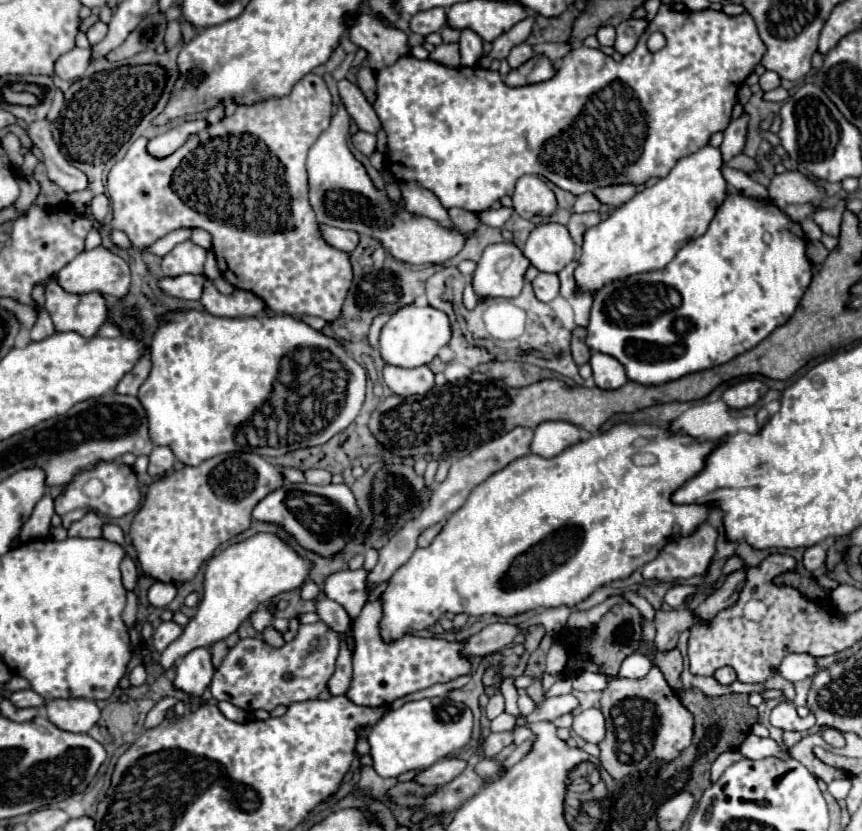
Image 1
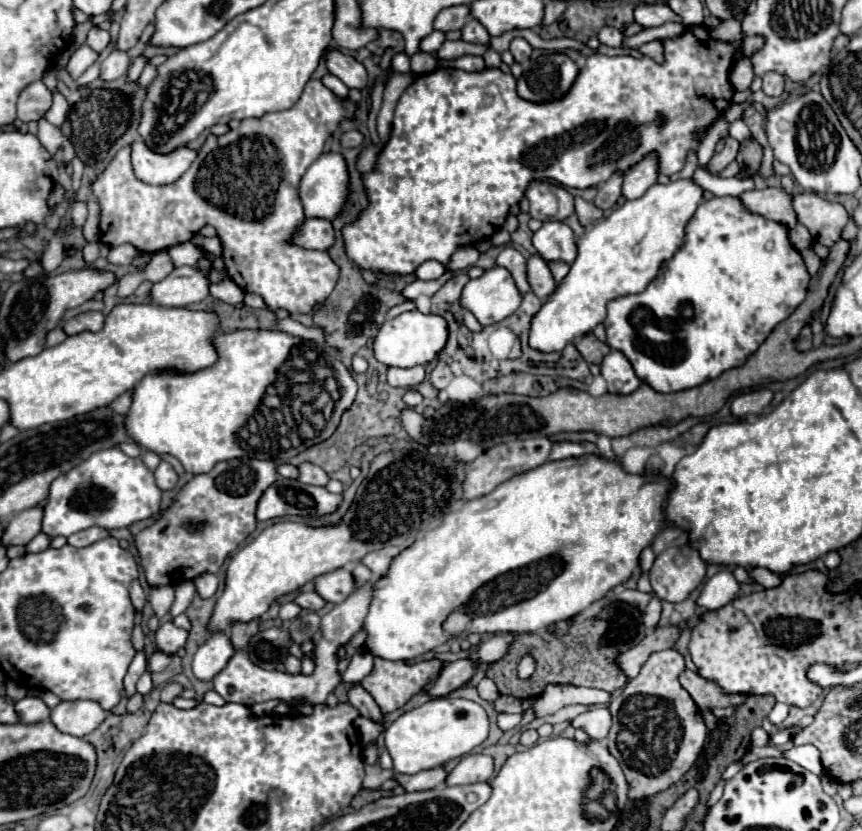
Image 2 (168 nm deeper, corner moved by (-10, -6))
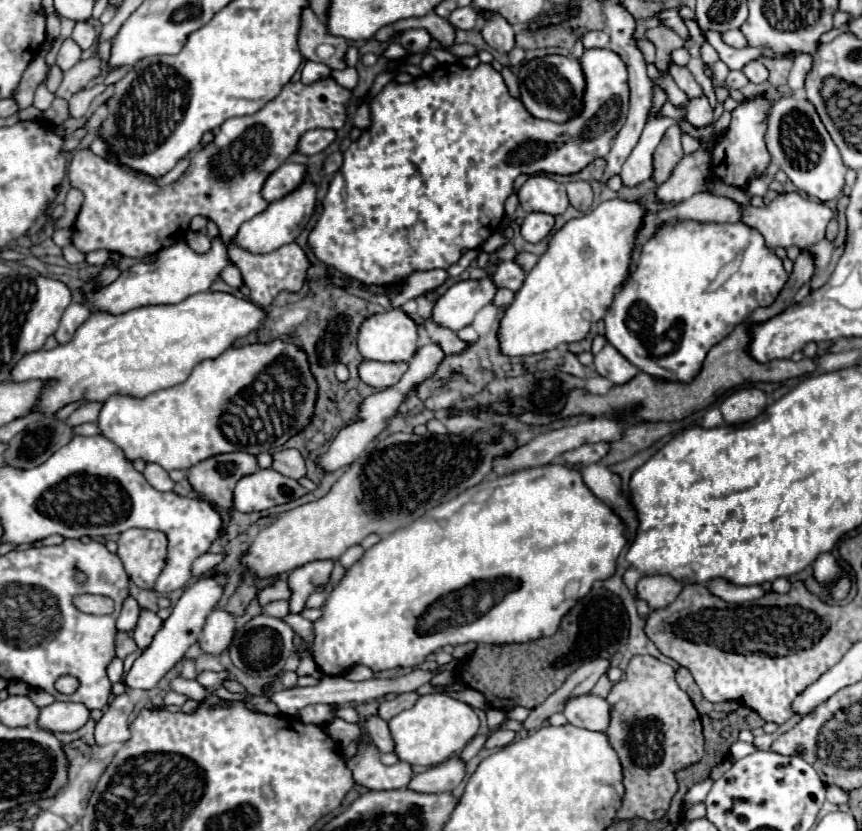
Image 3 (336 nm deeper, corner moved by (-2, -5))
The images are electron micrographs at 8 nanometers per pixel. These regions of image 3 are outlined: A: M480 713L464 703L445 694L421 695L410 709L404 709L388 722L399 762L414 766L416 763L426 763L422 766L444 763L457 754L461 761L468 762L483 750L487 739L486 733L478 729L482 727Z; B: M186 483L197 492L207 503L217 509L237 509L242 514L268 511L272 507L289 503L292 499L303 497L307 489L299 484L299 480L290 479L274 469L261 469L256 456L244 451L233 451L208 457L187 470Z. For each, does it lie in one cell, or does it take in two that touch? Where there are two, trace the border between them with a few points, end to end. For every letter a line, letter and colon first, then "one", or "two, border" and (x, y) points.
A: two, border (480, 732), (468, 743), (458, 754)
B: two, border (259, 468), (254, 472), (244, 475), (235, 484), (232, 492), (233, 507)

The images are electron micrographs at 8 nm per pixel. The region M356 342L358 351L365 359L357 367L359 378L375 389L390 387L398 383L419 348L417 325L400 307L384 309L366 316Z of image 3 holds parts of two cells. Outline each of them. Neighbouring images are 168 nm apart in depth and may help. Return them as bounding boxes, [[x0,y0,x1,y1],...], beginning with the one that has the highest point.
[[356,307,419,362],[357,360,408,389]]

